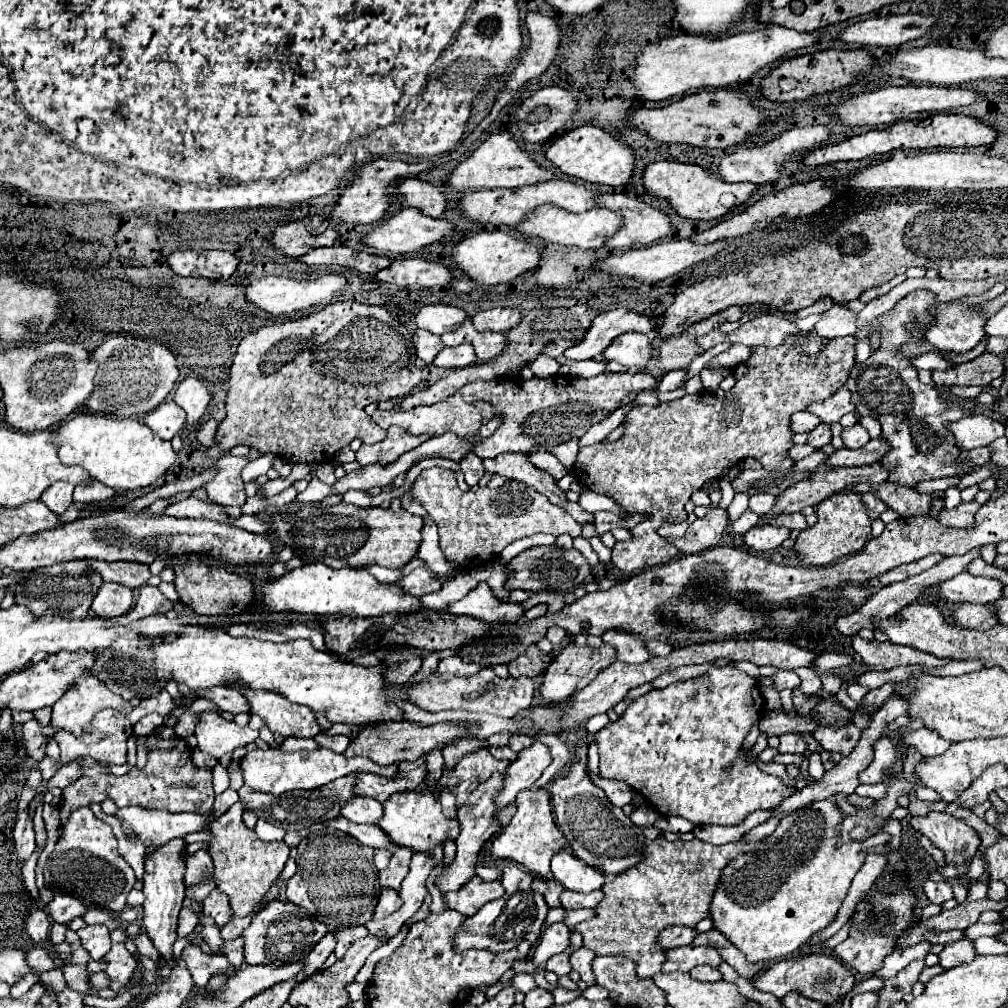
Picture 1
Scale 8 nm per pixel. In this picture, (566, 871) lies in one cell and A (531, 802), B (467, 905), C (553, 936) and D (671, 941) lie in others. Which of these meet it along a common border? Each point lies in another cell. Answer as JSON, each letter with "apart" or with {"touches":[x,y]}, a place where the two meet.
{"A":{"touches":[550,861]},"B":"apart","C":"apart","D":"apart"}

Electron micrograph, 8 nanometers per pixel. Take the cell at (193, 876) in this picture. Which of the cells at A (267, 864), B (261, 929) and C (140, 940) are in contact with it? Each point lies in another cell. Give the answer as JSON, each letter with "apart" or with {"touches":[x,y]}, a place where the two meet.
{"A":{"touches":[212,863]},"B":"apart","C":"apart"}

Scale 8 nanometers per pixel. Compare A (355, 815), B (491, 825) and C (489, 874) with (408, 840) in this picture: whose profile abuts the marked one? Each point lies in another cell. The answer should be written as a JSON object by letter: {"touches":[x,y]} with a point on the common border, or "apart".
{"A":{"touches":[382,814]},"B":{"touches":[458,829]},"C":"apart"}

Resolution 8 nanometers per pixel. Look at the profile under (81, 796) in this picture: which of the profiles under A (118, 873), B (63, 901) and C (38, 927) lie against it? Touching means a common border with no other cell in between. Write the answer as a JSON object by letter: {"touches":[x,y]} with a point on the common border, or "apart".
{"A":{"touches":[72,812]},"B":"apart","C":"apart"}

